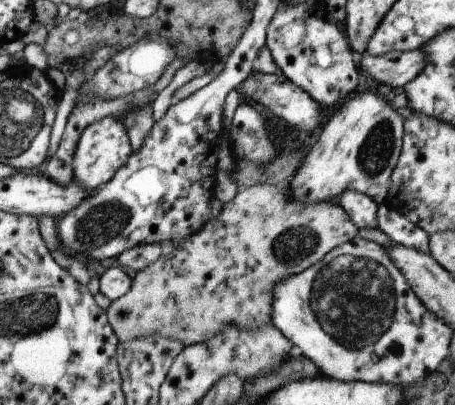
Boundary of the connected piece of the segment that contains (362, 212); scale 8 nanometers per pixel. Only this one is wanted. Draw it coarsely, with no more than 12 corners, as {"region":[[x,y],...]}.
{"region":[[346,190],[336,199],[359,227],[377,227],[378,204]]}

